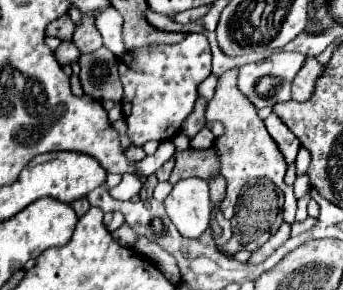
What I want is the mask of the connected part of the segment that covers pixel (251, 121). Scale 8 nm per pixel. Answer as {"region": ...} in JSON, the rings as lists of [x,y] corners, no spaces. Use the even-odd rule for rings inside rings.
{"region":[[[237,68],[231,72],[225,72],[219,78],[217,84],[217,92],[215,98],[209,102],[207,112],[205,112],[207,120],[219,120],[225,128],[225,132],[215,140],[215,150],[217,150],[217,158],[221,162],[221,176],[227,180],[227,196],[221,202],[219,210],[225,218],[233,216],[233,206],[237,204],[237,194],[241,190],[241,186],[245,186],[245,182],[249,182],[249,178],[261,178],[261,174],[265,174],[265,178],[273,178],[273,182],[277,182],[277,186],[281,186],[281,192],[285,196],[285,222],[295,222],[295,208],[297,208],[297,198],[293,192],[293,186],[287,186],[283,182],[287,164],[283,154],[279,152],[277,144],[273,142],[273,138],[269,136],[263,120],[257,116],[257,110],[253,104],[249,104],[249,100],[237,90]]]}

